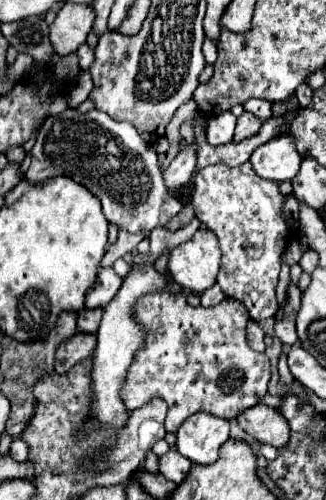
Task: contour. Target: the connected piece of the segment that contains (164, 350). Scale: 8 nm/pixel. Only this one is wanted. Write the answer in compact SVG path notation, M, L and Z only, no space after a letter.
M164 290L144 296L134 312L138 322L148 330L148 340L136 354L122 390L126 408L136 410L160 396L170 408L166 430L176 432L180 424L196 412L232 420L238 412L256 406L266 394L270 362L266 354L258 354L248 346L246 324L250 316L238 300L226 298L212 308L194 308L186 302L184 294Z

